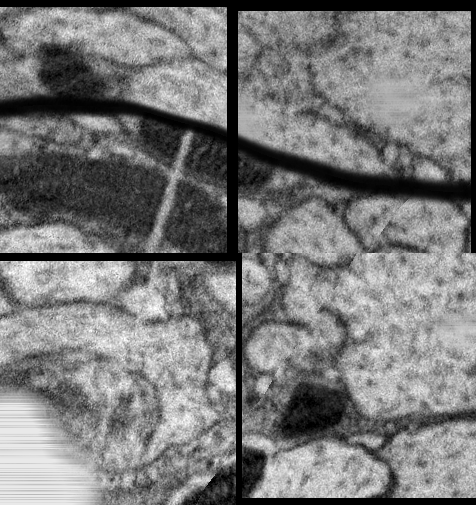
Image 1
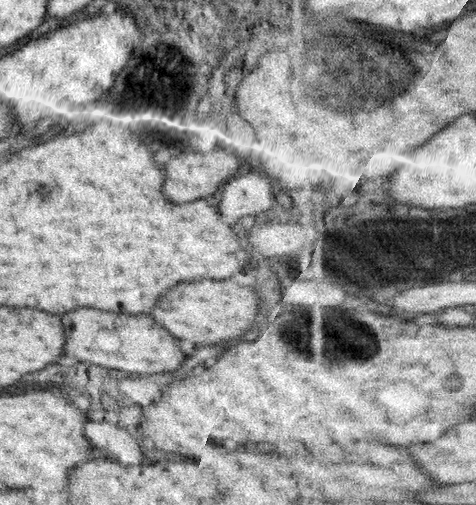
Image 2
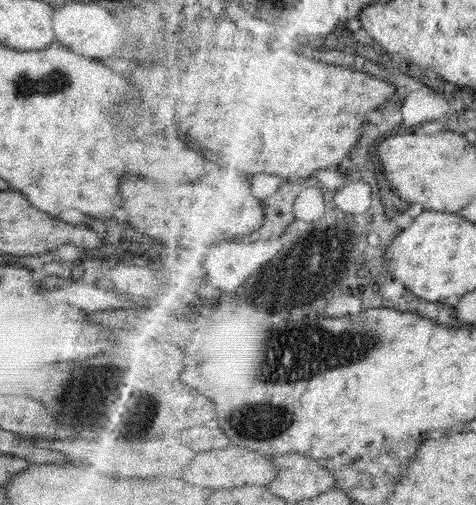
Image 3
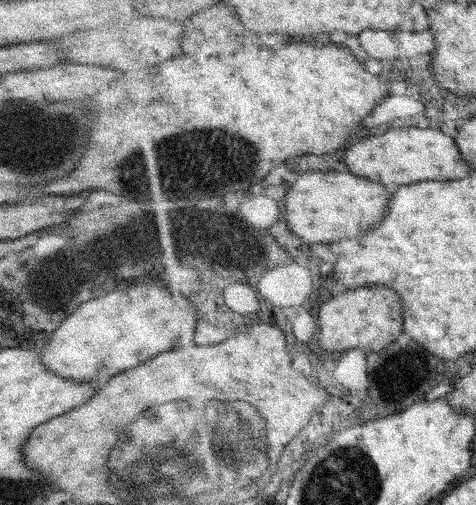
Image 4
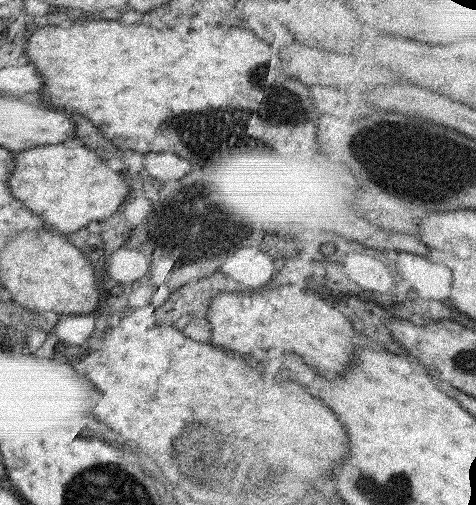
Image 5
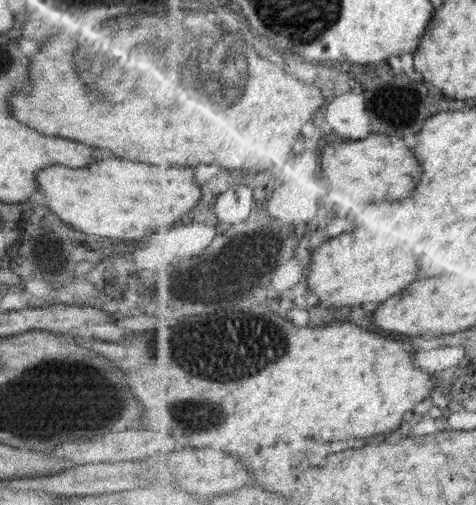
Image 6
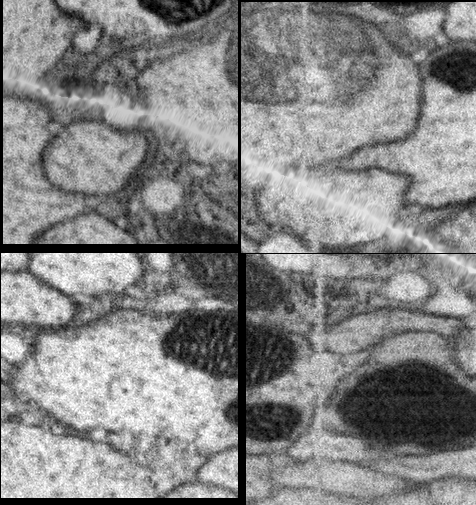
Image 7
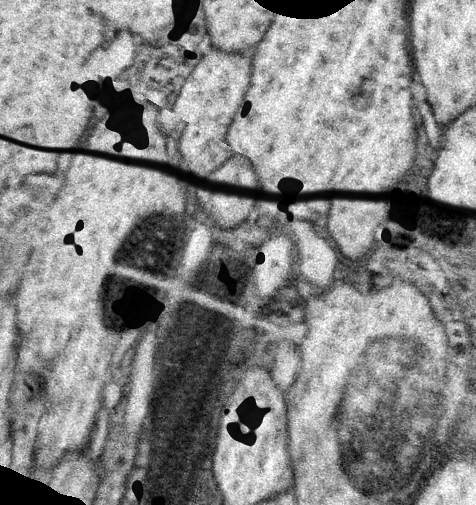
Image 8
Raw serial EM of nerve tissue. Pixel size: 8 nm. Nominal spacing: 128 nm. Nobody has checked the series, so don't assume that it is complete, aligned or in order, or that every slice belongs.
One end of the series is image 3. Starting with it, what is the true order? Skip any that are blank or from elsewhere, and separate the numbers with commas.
3, 5, 7, 6, 4, 1, 8, 2

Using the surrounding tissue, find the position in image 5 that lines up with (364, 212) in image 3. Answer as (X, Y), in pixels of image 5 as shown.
(105, 249)

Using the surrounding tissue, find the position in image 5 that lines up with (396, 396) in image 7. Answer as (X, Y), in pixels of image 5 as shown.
(412, 171)

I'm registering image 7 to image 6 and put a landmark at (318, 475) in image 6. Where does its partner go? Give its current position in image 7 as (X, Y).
(156, 472)

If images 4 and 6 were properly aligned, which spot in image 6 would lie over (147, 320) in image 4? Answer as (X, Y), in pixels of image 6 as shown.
(129, 200)

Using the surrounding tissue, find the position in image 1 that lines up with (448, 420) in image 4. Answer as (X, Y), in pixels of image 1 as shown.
(350, 477)

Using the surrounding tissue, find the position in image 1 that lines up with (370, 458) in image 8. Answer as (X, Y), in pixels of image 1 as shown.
(25, 385)

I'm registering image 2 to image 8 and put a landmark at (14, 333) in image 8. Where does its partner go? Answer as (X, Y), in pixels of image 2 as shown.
(408, 436)

